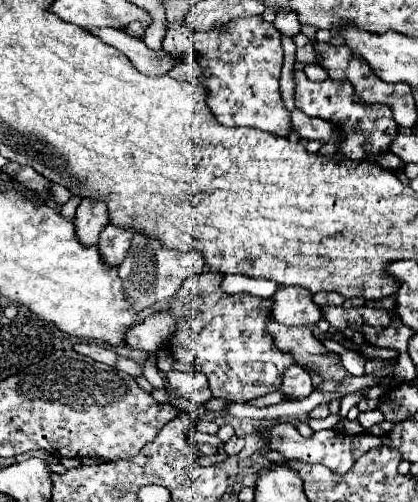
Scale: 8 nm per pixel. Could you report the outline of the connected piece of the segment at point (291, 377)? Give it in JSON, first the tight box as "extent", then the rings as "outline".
{"extent":[281,364,313,398],"outline":[[[293,364],[289,370],[285,370],[281,390],[289,398],[305,398],[305,396],[309,396],[311,390],[313,390],[313,382],[311,382],[309,372],[305,372],[301,366]]]}

